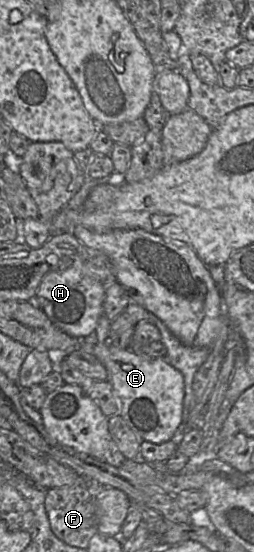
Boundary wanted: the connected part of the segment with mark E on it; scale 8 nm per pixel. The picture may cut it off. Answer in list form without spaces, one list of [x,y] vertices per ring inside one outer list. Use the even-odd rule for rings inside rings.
[[[96,331],[80,340],[80,348],[95,355],[107,370],[108,381],[113,386],[114,395],[120,405],[120,416],[127,425],[143,440],[160,444],[171,440],[183,422],[183,401],[185,396],[183,374],[169,364],[163,357],[149,358],[134,353],[131,349],[119,349],[101,343],[96,338]]]

